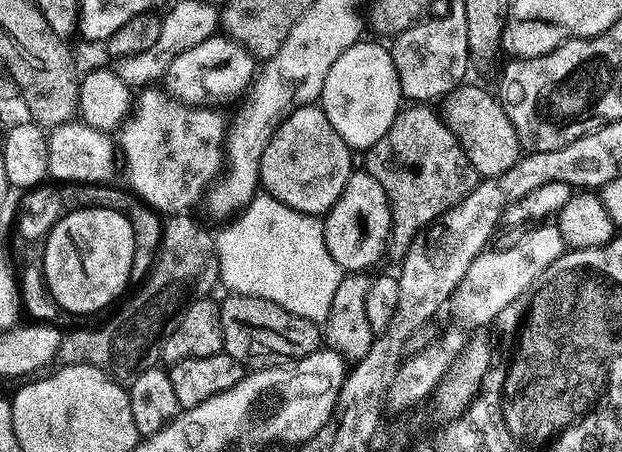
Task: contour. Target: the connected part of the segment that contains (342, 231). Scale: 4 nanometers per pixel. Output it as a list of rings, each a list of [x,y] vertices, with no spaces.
[[[355,169],[336,204],[326,211],[322,231],[332,260],[336,260],[343,271],[366,272],[369,266],[376,265],[390,241],[390,201],[384,188],[380,188],[380,180],[367,174],[365,169]]]

